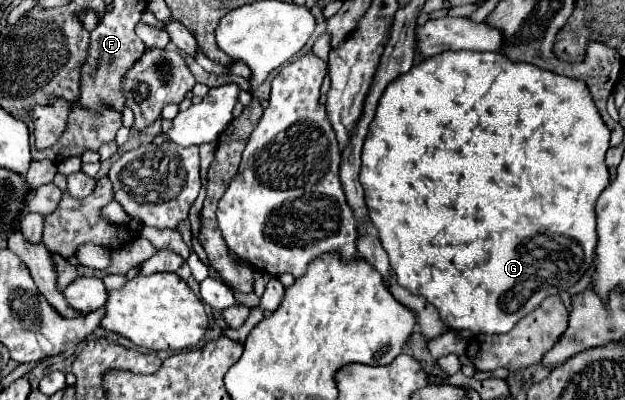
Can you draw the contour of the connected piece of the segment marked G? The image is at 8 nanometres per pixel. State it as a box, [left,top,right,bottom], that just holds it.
[361,50,609,334]

